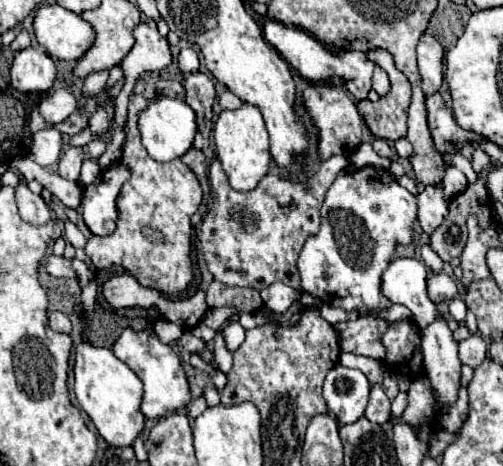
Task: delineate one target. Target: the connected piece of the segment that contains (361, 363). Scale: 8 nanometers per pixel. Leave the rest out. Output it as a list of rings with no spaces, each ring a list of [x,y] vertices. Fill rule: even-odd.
[[[343,353],[343,355],[339,355],[339,363],[343,363],[345,367],[359,369],[369,379],[369,385],[377,385],[383,381],[383,363],[377,359],[353,355],[353,353]]]

